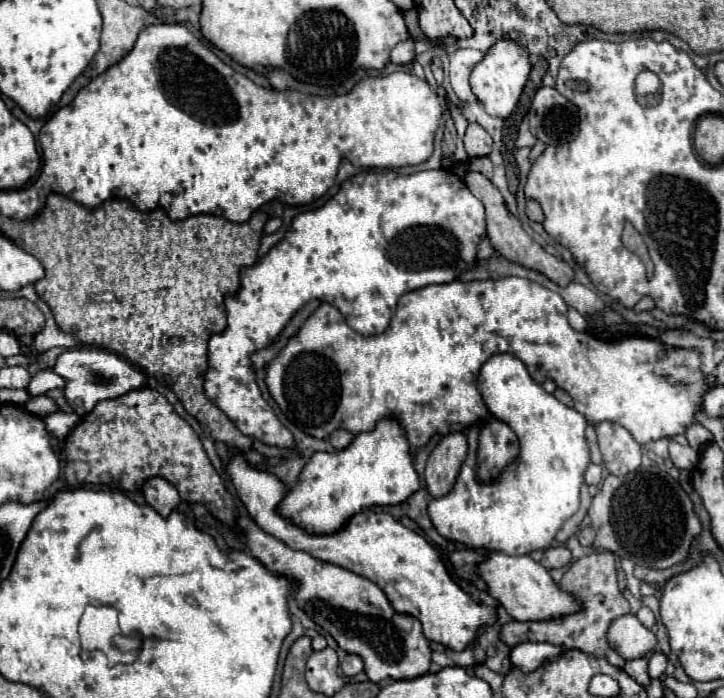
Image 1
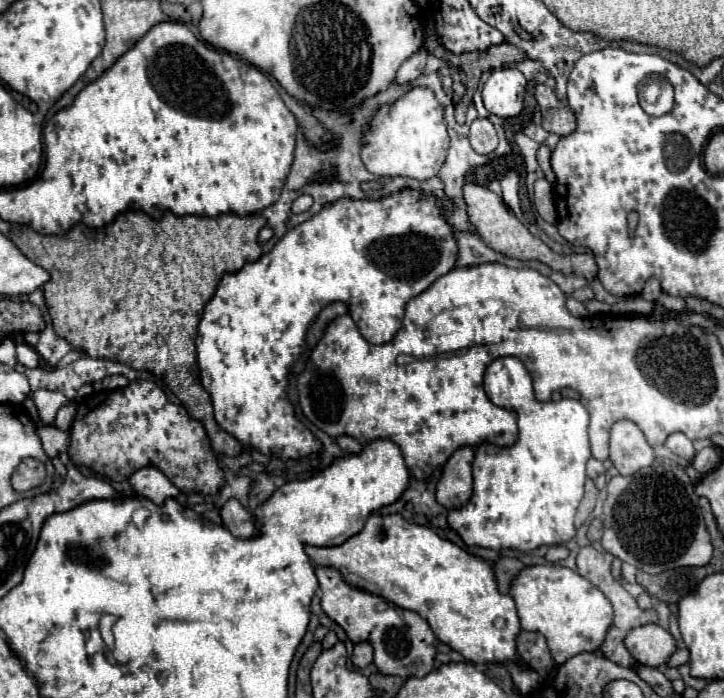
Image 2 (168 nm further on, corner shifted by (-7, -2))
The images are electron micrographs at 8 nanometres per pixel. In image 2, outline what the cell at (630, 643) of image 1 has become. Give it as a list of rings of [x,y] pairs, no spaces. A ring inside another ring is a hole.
[[[643,625],[627,633],[625,647],[631,655],[649,667],[663,667],[675,653],[675,639],[661,625]]]

